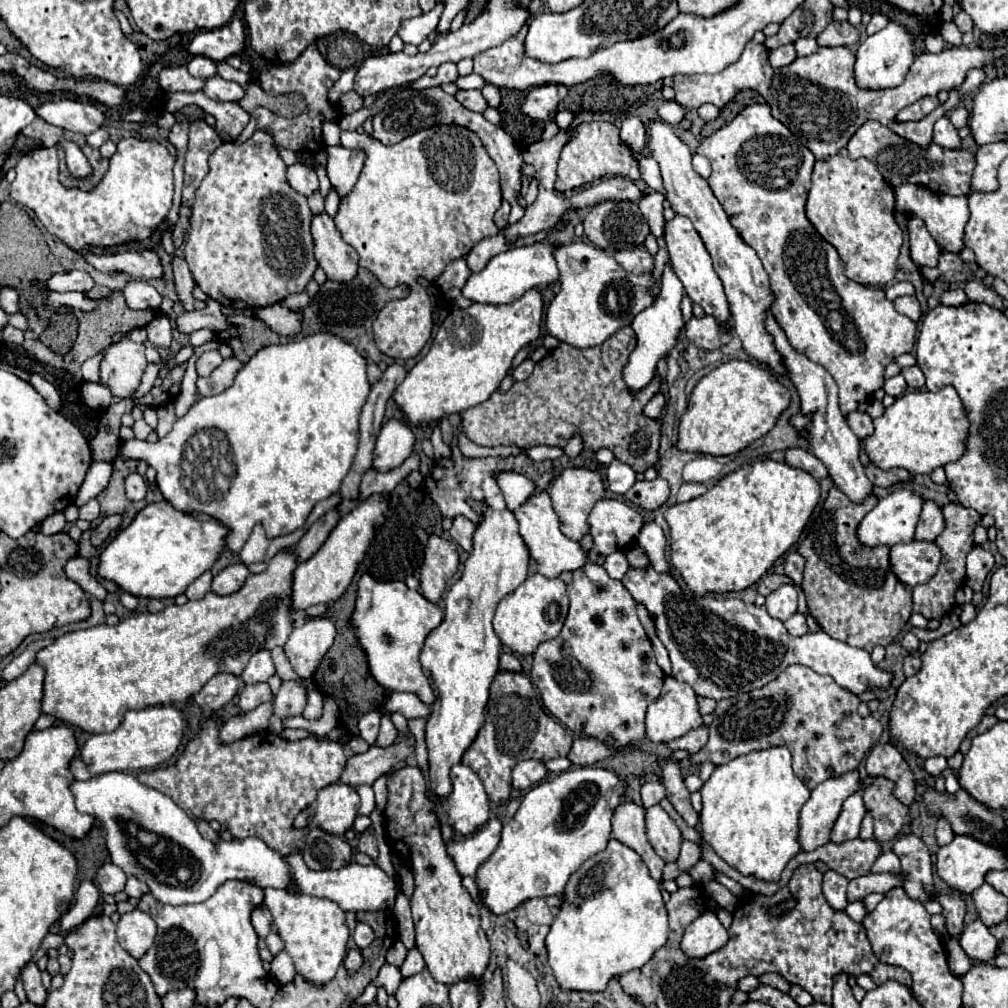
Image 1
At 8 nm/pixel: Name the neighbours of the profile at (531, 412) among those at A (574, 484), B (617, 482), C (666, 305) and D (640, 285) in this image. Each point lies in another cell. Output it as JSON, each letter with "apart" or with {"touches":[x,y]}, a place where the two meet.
{"A":"apart","B":{"touches":[626,463]},"C":{"touches":[628,362]},"D":{"touches":[595,345]}}

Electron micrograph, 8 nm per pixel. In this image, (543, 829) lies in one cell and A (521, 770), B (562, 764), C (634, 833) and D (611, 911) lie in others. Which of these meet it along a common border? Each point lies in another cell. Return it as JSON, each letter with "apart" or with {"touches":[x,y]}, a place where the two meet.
{"A":{"touches":[537,783]},"B":{"touches":[562,772]},"C":{"touches":[612,813]},"D":{"touches":[582,863]}}

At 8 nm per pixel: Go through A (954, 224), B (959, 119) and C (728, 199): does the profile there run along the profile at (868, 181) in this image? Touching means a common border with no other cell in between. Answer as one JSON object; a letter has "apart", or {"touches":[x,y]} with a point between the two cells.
{"A":{"touches":[894,198]},"B":"apart","C":{"touches":[828,241]}}

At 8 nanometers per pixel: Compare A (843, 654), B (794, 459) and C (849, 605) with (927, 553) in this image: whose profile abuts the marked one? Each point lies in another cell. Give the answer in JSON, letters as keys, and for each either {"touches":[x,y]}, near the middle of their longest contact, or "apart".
{"A":"apart","B":"apart","C":{"touches":[894,573]}}

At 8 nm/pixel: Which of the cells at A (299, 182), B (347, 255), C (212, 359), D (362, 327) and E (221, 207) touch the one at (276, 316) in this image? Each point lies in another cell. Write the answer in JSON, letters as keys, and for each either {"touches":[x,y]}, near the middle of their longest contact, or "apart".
{"A":"apart","B":"apart","C":"apart","D":{"touches":[301,322]},"E":{"touches":[268,305]}}

